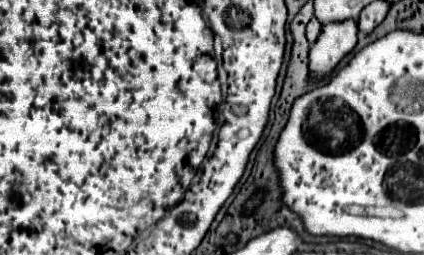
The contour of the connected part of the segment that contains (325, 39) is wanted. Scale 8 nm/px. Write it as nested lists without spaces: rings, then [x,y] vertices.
[[[339,22],[325,26],[309,50],[309,76],[317,82],[329,76],[335,66],[355,48],[357,22]]]

